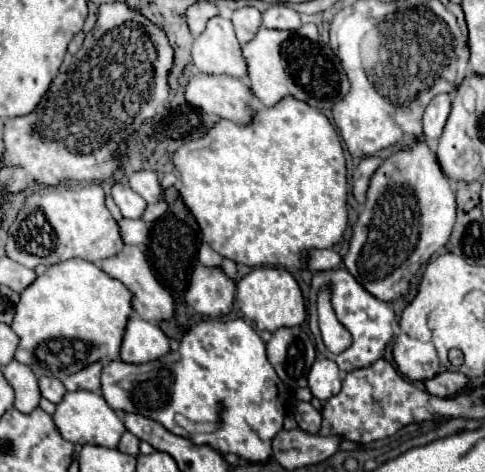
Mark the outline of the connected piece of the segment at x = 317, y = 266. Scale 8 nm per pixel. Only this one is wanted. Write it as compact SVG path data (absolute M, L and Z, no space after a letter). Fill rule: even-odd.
M332 248L310 250L308 252L308 258L306 258L308 270L332 270L332 268L338 268L340 262L342 262L340 254L334 252Z

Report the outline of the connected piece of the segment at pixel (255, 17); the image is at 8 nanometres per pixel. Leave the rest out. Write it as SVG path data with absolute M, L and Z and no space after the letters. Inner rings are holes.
M246 6L246 8L240 8L240 10L234 10L232 14L232 24L234 24L234 30L236 30L236 38L240 44L246 44L248 40L254 38L254 32L260 28L262 24L262 18L260 18L260 12L252 6Z

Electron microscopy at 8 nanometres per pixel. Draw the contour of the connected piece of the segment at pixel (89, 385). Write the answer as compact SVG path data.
M94 362L86 368L82 368L80 372L68 376L64 380L66 390L90 390L90 392L98 392L100 390L100 372L102 372L102 362Z

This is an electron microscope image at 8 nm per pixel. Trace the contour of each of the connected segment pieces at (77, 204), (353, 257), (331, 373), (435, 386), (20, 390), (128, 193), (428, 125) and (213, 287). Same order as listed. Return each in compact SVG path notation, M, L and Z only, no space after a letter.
M90 182L80 188L66 190L44 190L34 192L26 204L22 204L16 220L8 228L6 256L36 268L38 264L52 266L70 258L96 262L102 258L116 256L124 244L118 232L118 224L104 204L104 190L100 184Z
M424 140L384 158L370 178L364 210L354 228L344 264L376 298L392 302L408 292L412 276L442 248L456 220L456 194L436 154Z
M318 358L312 364L312 370L308 374L308 388L312 390L312 394L324 402L330 396L340 392L340 374L338 374L338 366L334 364L334 360L326 360L326 358Z
M442 372L442 374L436 374L434 378L428 378L424 380L424 386L426 386L426 392L432 394L432 396L452 396L456 394L460 388L464 388L468 382L468 378L460 372Z
M12 360L10 364L2 366L2 374L8 380L8 384L14 388L14 394L16 394L14 408L18 412L24 412L24 414L32 412L38 406L42 396L40 396L40 390L38 390L38 380L30 372L30 368Z
M122 182L112 186L112 198L124 218L140 218L146 208L146 200L142 200L142 196L138 196L128 184Z
M438 94L432 98L432 102L426 106L424 116L422 116L422 126L424 126L424 134L428 140L438 140L446 118L450 114L450 94Z
M194 266L184 302L204 316L222 316L232 310L236 284L222 268Z

